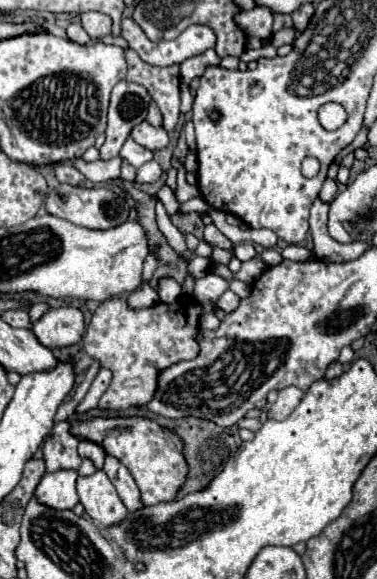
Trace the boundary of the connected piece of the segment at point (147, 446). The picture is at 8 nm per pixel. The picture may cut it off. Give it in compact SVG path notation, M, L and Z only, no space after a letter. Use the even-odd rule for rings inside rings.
M94 418L88 422L72 422L72 434L84 440L94 440L106 454L118 458L136 480L144 506L174 500L186 480L186 460L182 456L182 440L174 432L166 432L148 418Z

